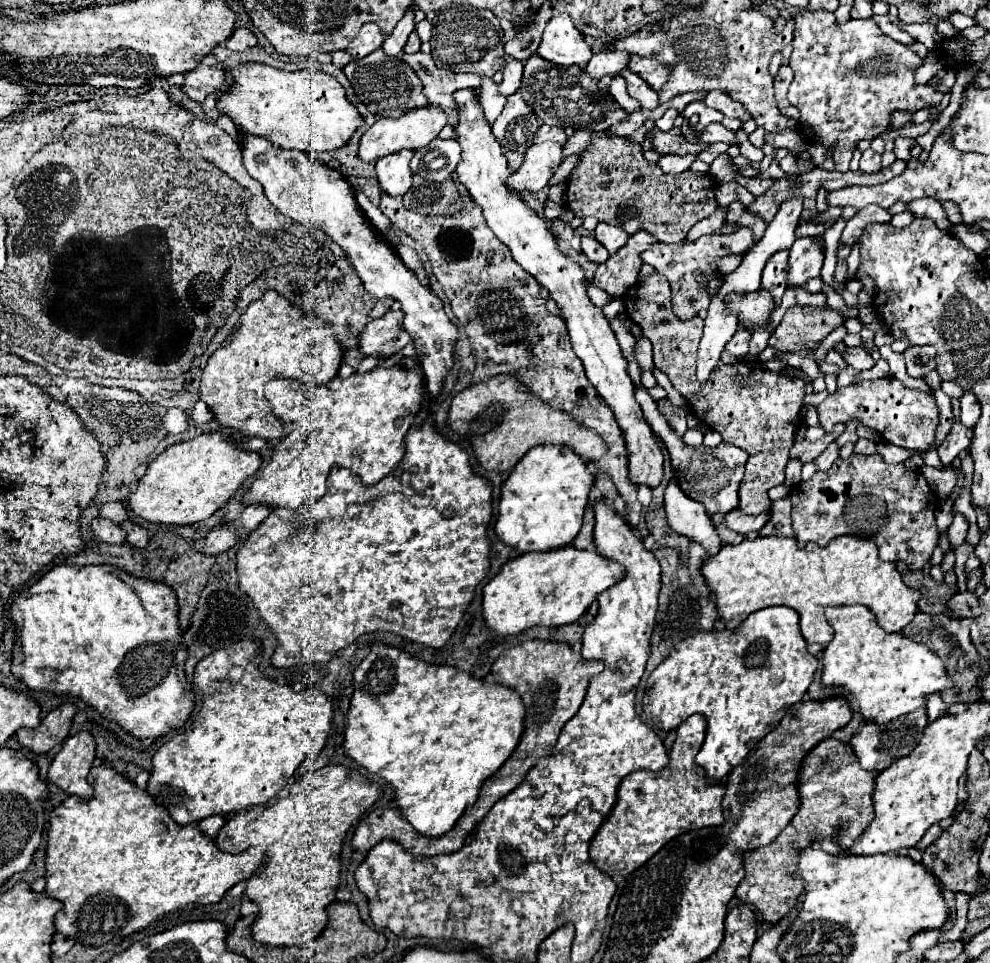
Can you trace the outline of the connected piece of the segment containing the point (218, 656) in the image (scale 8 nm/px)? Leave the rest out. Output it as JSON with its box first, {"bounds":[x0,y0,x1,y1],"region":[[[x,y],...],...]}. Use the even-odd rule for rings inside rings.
{"bounds":[146,639,334,825],"region":[[[242,639],[236,645],[218,649],[196,665],[194,687],[202,691],[202,707],[194,715],[188,731],[164,743],[152,757],[152,773],[146,791],[162,805],[178,825],[198,823],[220,813],[234,813],[252,805],[266,805],[288,783],[296,767],[308,757],[318,755],[330,733],[334,715],[330,699],[314,687],[294,693],[288,685],[278,685],[258,671],[258,643]]]}

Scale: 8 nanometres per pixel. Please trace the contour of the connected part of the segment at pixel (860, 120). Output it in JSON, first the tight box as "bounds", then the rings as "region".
{"bounds":[788,9,944,171],"region":[[[800,9],[794,21],[792,55],[788,63],[794,69],[794,79],[788,89],[788,101],[800,109],[798,129],[804,137],[834,149],[832,159],[838,171],[848,171],[858,139],[874,139],[888,129],[892,111],[918,111],[938,105],[944,97],[944,93],[934,87],[914,83],[912,71],[922,59],[884,35],[872,19],[850,19],[838,25],[828,11]]]}

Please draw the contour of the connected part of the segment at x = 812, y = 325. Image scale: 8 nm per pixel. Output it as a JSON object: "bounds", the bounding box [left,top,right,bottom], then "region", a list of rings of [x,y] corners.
{"bounds":[768,307,844,355],"region":[[[792,307],[784,313],[780,325],[768,339],[768,347],[786,353],[802,353],[810,355],[806,347],[820,343],[832,329],[844,323],[844,317],[830,309],[814,309],[814,307]]]}

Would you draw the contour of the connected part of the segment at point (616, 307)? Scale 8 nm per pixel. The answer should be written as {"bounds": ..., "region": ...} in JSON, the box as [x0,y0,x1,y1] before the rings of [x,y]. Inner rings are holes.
{"bounds":[602,298,625,319],"region":[[[614,298],[610,303],[606,304],[602,310],[607,319],[611,319],[625,311],[624,303],[621,298]]]}

